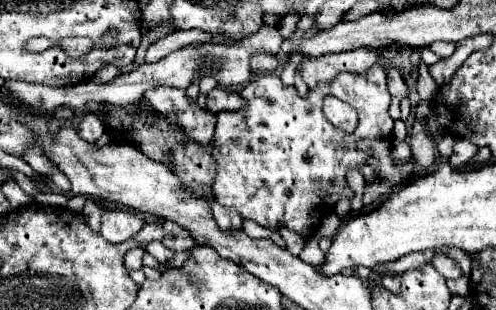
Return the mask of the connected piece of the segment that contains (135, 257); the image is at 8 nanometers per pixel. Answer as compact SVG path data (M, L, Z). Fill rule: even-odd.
M135 247L135 249L127 251L127 253L125 253L125 267L127 267L129 271L131 271L131 269L141 269L141 267L143 267L143 263L141 263L143 253L145 253L143 247Z

